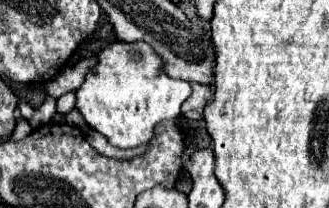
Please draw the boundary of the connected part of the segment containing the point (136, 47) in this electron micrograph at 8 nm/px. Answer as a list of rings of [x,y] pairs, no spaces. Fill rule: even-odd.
[[[113,42],[99,52],[97,66],[87,72],[85,82],[77,90],[75,108],[109,144],[127,150],[147,144],[159,122],[177,120],[181,116],[181,104],[189,94],[189,82],[169,78],[163,62],[145,42]]]

